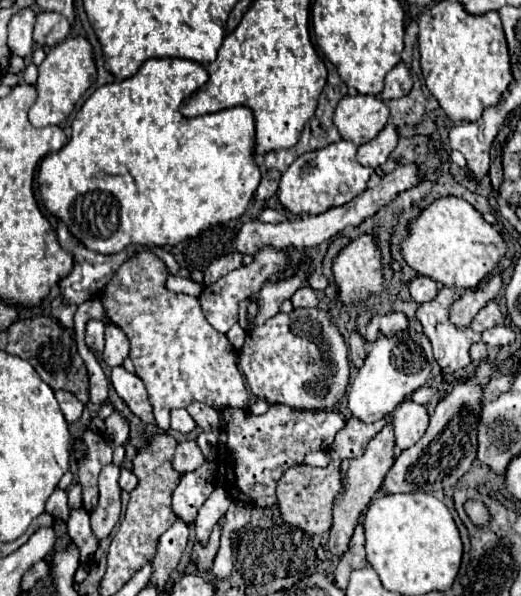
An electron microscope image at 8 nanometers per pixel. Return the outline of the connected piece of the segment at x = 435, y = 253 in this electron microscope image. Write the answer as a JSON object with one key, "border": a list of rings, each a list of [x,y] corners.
{"border":[[[449,195],[437,197],[409,221],[407,237],[401,241],[401,255],[419,275],[451,289],[471,289],[497,267],[505,255],[505,241],[473,205]]]}

